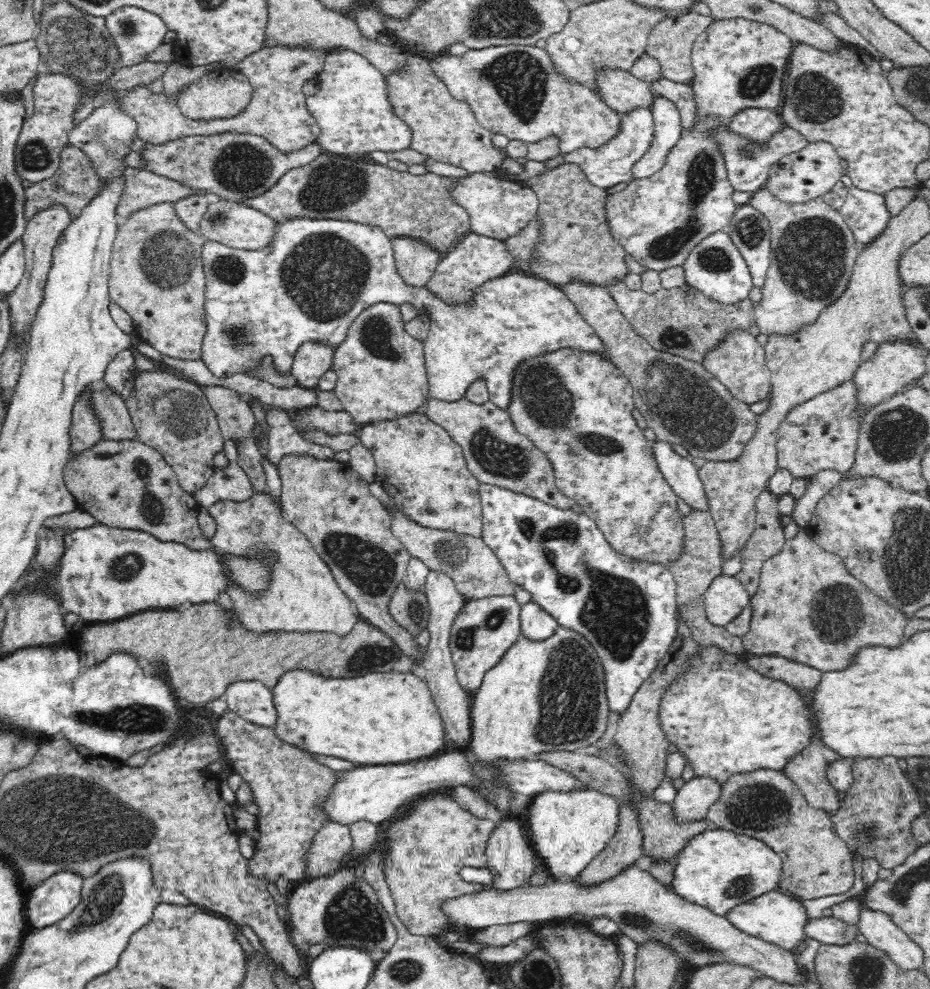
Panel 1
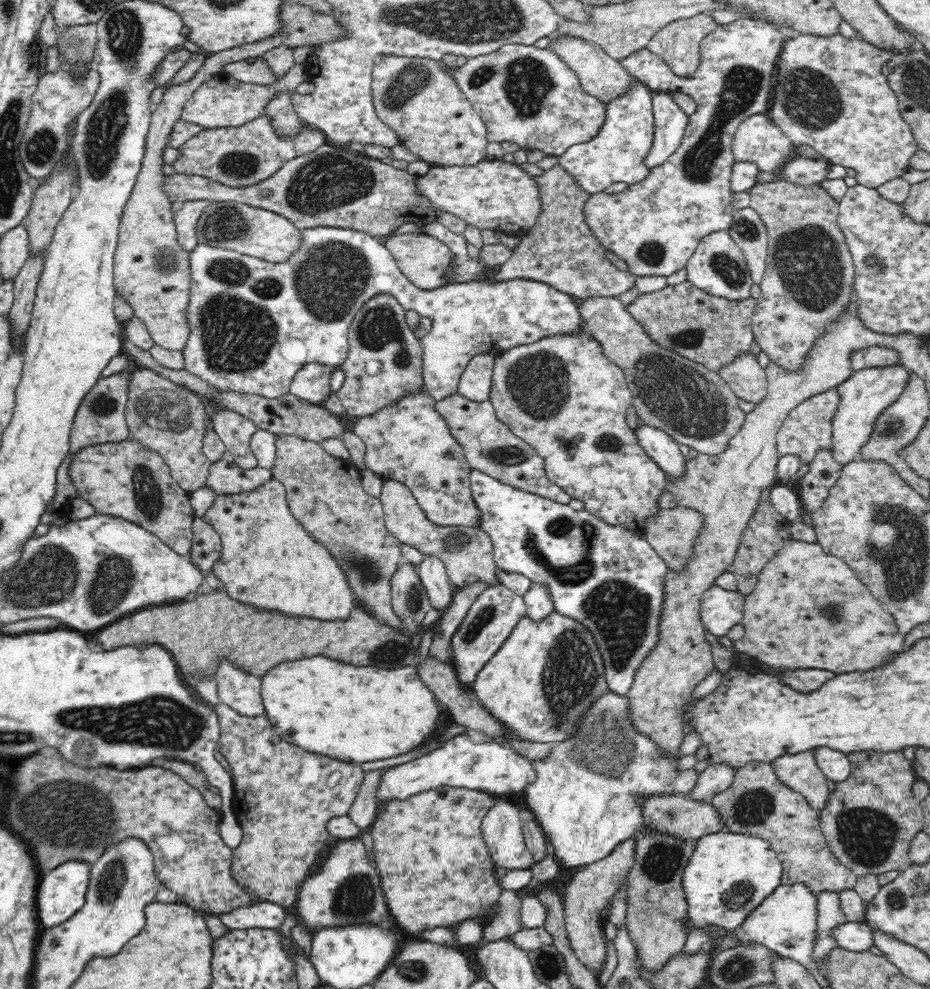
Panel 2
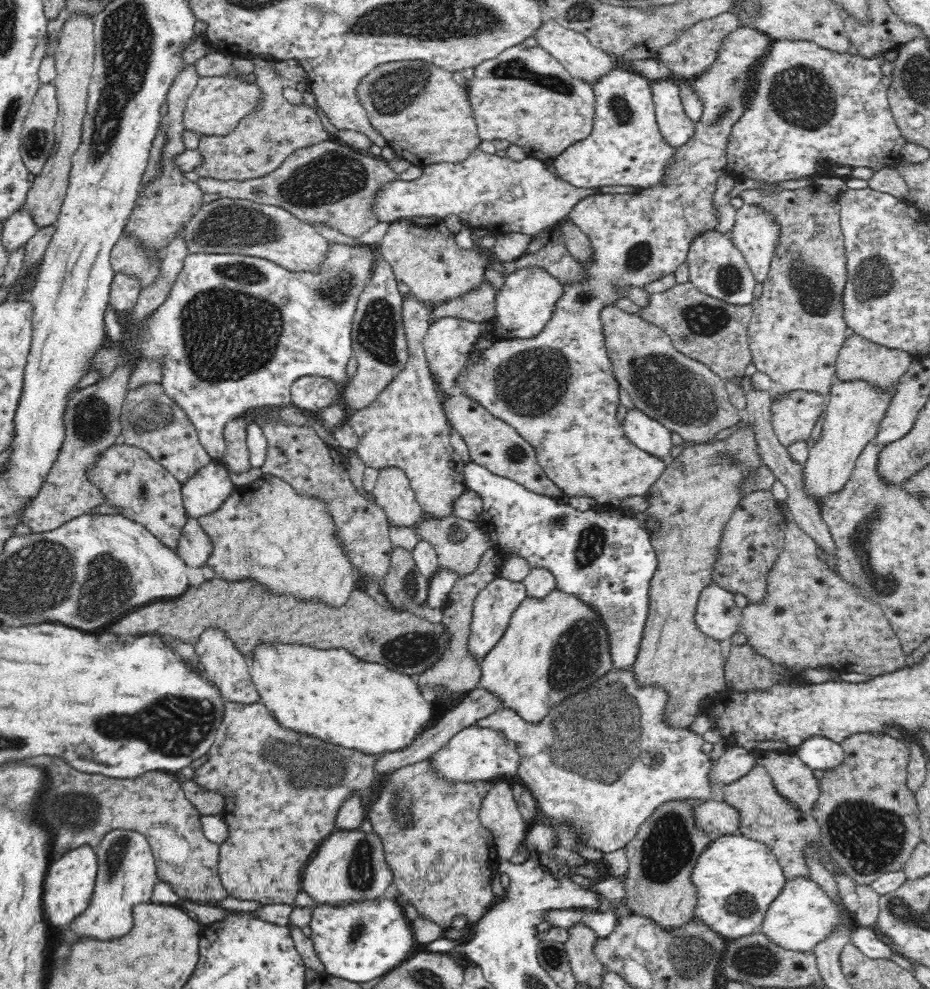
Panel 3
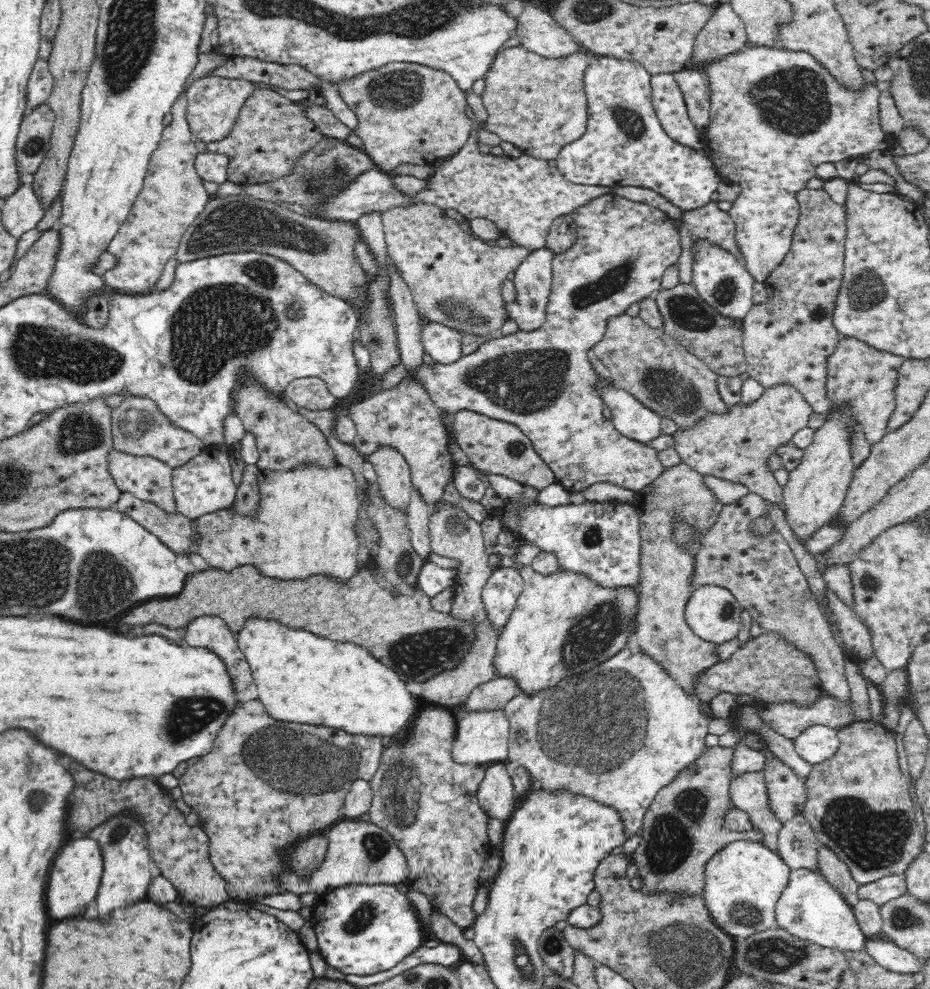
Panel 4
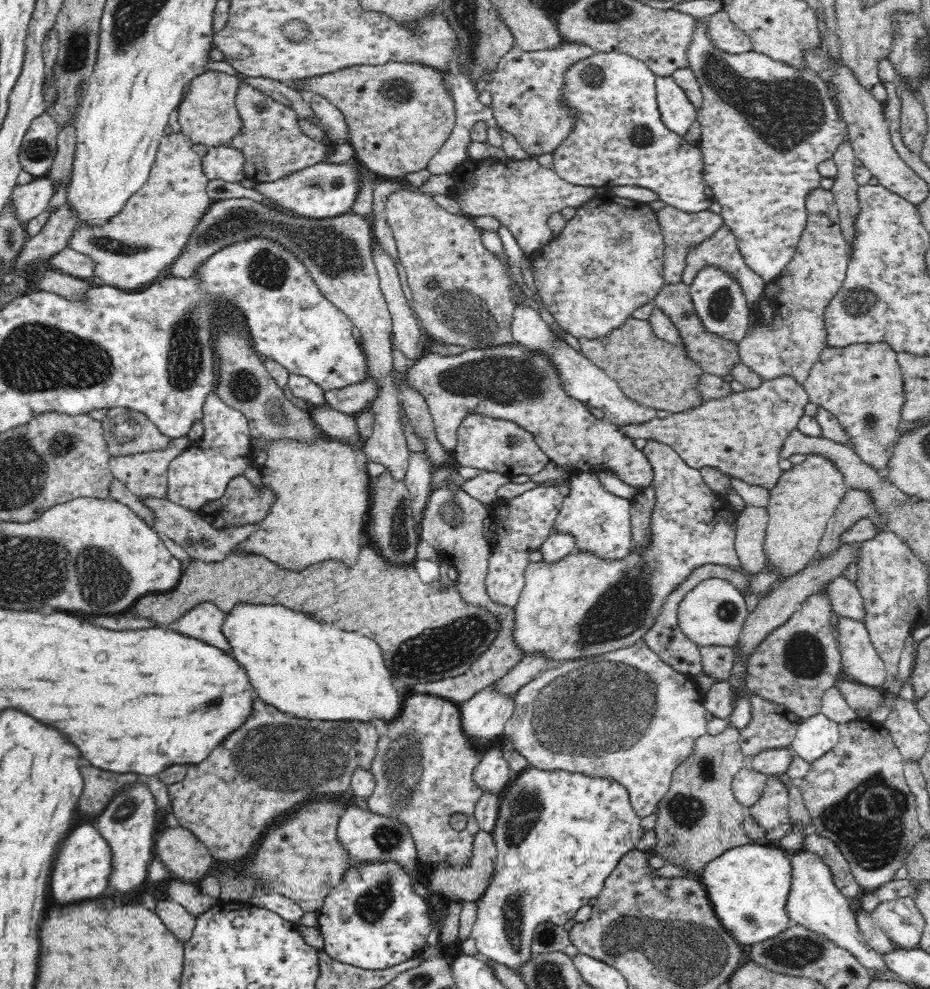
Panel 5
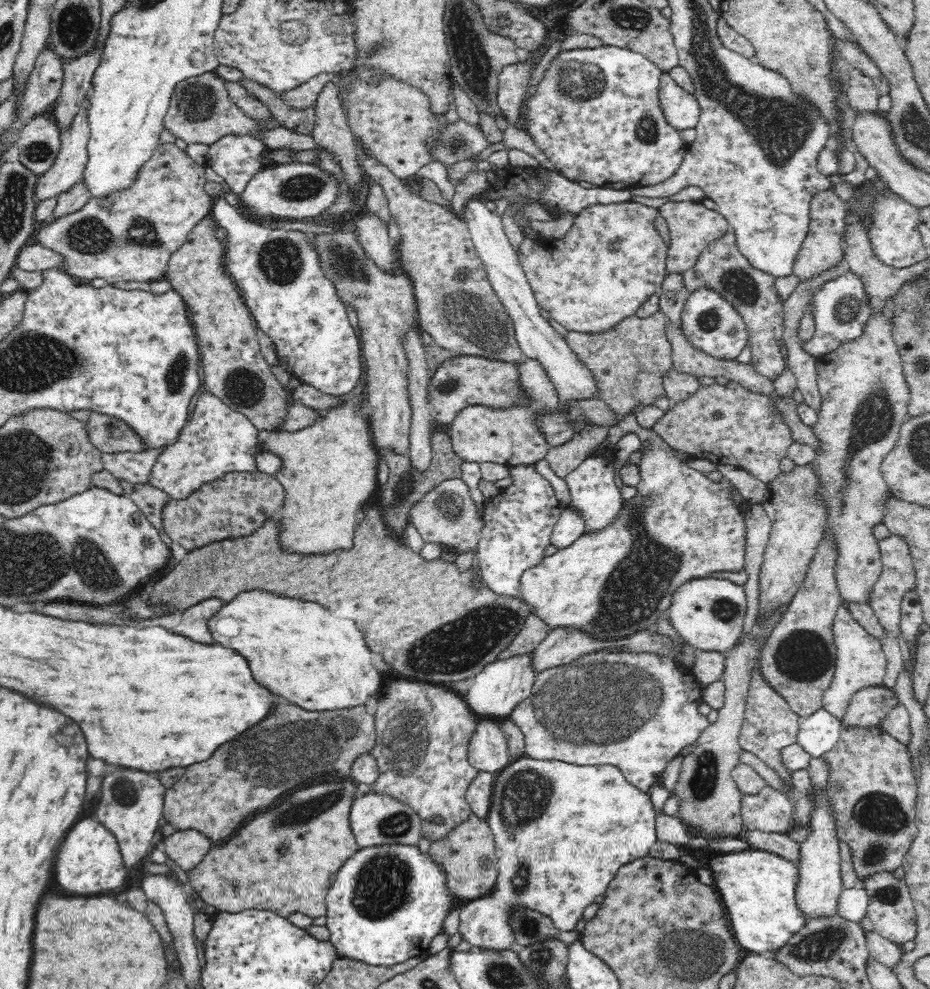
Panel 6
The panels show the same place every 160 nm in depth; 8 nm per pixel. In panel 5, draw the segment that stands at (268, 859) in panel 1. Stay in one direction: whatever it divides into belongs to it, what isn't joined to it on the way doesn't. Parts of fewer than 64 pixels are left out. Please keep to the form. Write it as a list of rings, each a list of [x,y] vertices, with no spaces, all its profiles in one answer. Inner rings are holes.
[[[256,700],[248,724],[212,750],[204,762],[188,766],[188,774],[183,780],[167,786],[179,826],[192,831],[207,846],[214,862],[240,862],[246,855],[252,854],[256,842],[260,842],[264,826],[272,826],[284,810],[296,810],[298,802],[316,798],[316,794],[340,797],[349,790],[351,776],[356,769],[371,770],[379,742],[372,723],[306,720],[300,724],[300,720],[292,714],[278,712],[262,700]]]

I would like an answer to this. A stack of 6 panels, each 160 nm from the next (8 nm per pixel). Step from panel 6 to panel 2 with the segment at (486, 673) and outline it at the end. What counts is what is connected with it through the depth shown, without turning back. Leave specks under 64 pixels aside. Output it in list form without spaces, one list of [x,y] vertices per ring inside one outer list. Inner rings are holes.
[[[460,734],[448,739],[441,747],[419,758],[384,769],[376,786],[376,805],[382,808],[390,801],[406,800],[418,793],[438,787],[461,787],[490,793],[495,797],[522,794],[536,780],[532,761],[509,746],[494,741],[475,744],[467,735]]]

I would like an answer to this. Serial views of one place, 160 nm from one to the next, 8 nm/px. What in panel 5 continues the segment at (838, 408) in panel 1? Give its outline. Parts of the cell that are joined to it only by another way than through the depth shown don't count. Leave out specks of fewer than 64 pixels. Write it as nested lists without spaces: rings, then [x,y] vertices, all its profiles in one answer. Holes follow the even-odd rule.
[[[784,375],[764,381],[760,387],[755,389],[744,389],[744,391],[734,392],[721,399],[707,399],[699,407],[692,407],[679,413],[670,413],[662,420],[656,417],[645,423],[633,423],[619,427],[619,429],[630,438],[646,438],[671,446],[690,468],[698,470],[704,467],[716,468],[730,478],[743,480],[770,492],[782,474],[778,467],[781,459],[780,450],[788,435],[797,428],[808,402],[809,396],[805,388],[796,382],[792,375]]]

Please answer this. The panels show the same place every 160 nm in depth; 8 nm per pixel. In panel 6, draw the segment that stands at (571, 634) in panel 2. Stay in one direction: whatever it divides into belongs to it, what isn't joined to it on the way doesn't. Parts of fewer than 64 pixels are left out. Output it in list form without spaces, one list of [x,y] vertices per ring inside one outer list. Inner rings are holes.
[[[632,407],[626,414],[623,414],[617,420],[617,423],[610,427],[607,438],[597,447],[596,451],[596,453],[608,452],[608,450],[612,452],[612,448],[614,448],[616,442],[626,434],[634,434],[639,438],[641,448],[644,448],[644,451],[647,453],[644,454],[642,464],[639,465],[640,480],[636,485],[638,492],[636,492],[634,498],[624,501],[624,504],[622,504],[620,510],[618,510],[618,513],[616,513],[616,516],[614,516],[608,526],[604,526],[604,528],[600,528],[600,530],[585,532],[572,542],[572,544],[564,548],[558,548],[556,554],[546,556],[540,564],[530,568],[528,571],[524,571],[524,574],[521,576],[520,594],[522,594],[522,597],[524,597],[528,603],[536,607],[535,614],[544,619],[549,625],[549,630],[552,630],[552,627],[566,626],[567,628],[582,628],[585,632],[592,632],[600,639],[624,638],[624,636],[629,636],[630,634],[634,634],[634,632],[655,627],[660,612],[664,612],[664,610],[670,606],[674,591],[682,585],[685,580],[694,577],[714,576],[715,572],[738,572],[745,566],[748,531],[746,524],[748,510],[746,507],[748,503],[738,504],[738,502],[736,502],[734,496],[739,492],[738,487],[736,487],[728,477],[723,477],[722,480],[714,482],[714,480],[710,480],[710,478],[707,478],[706,475],[700,471],[693,472],[687,462],[678,460],[671,454],[671,447],[664,442],[653,428],[640,424],[638,420],[639,411],[638,407]]]

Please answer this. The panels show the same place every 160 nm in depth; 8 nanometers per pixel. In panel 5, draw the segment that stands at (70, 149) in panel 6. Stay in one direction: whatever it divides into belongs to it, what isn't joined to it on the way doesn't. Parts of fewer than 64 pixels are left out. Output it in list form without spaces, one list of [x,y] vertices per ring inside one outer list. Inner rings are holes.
[[[46,175],[27,184],[17,184],[7,206],[10,206],[12,215],[26,226],[33,218],[47,210],[55,189],[54,180]]]

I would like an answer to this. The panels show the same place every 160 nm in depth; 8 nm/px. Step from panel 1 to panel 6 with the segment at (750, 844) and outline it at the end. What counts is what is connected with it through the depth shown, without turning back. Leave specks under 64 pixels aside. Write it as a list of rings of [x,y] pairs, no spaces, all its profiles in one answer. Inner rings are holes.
[[[747,848],[718,853],[710,860],[708,869],[712,872],[714,886],[728,911],[734,938],[742,948],[752,954],[773,956],[804,928],[809,916],[796,898],[800,873],[794,863],[774,853]]]

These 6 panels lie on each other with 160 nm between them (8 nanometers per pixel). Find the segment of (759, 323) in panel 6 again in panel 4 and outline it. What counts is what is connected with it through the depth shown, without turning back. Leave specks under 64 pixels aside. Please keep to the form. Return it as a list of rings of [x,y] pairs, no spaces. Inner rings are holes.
[[[710,201],[707,205],[700,206],[684,212],[682,221],[674,220],[681,238],[681,255],[676,267],[679,272],[679,282],[688,284],[692,278],[692,240],[706,238],[722,249],[728,250],[738,260],[742,259],[738,243],[735,239],[735,222],[728,211],[723,211],[717,202]]]

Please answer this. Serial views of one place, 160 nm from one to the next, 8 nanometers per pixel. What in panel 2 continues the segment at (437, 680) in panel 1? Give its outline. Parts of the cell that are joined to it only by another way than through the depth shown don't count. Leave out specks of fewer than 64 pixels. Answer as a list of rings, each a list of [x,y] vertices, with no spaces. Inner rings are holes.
[[[428,556],[424,558],[417,572],[426,589],[431,608],[442,616],[451,605],[453,594],[457,590],[447,575],[447,568],[438,558]]]

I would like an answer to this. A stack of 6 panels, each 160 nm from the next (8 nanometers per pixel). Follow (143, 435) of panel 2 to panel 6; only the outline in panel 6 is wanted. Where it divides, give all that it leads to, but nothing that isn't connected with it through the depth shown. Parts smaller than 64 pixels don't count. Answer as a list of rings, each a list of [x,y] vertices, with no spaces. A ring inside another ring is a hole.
[[[90,412],[84,423],[89,441],[102,453],[141,451],[139,438],[122,421]]]

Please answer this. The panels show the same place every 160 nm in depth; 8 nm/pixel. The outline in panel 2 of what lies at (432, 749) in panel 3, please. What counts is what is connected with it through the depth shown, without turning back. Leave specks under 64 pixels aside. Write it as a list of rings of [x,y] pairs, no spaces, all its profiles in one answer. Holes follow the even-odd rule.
[[[384,770],[367,772],[365,774],[360,790],[357,792],[357,797],[352,803],[347,815],[350,820],[356,824],[360,832],[369,832],[371,824],[376,820],[377,812],[380,808],[376,805],[376,786],[380,782],[380,774]]]

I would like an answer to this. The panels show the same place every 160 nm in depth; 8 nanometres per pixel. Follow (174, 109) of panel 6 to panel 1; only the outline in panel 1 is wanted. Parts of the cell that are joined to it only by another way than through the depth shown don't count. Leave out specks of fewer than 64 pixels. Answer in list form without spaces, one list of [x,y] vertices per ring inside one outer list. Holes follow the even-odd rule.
[[[218,68],[212,73],[202,76],[181,89],[175,97],[175,103],[181,113],[192,120],[210,120],[210,118],[228,118],[242,112],[252,96],[252,86],[244,74],[238,73],[235,68]]]

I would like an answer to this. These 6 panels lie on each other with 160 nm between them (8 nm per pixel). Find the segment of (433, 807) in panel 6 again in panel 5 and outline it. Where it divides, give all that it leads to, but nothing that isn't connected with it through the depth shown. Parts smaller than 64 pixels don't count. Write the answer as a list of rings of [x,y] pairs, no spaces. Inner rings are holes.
[[[406,692],[401,713],[388,723],[388,740],[390,744],[378,742],[371,765],[375,789],[367,798],[369,810],[374,814],[399,819],[408,827],[418,854],[417,869],[422,870],[426,876],[430,876],[438,865],[450,865],[456,869],[467,867],[473,855],[475,836],[480,831],[475,817],[475,806],[483,792],[476,786],[473,774],[482,754],[463,730],[458,704],[452,704],[452,701],[442,700],[438,696]],[[454,812],[464,812],[468,816],[465,829],[456,831],[450,827],[450,816]]]

